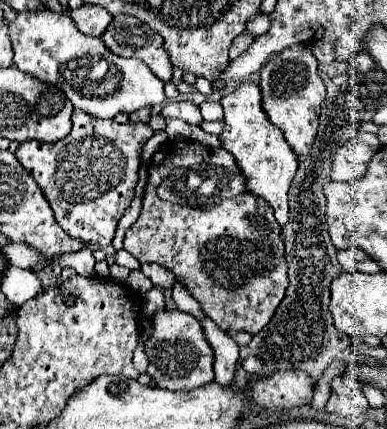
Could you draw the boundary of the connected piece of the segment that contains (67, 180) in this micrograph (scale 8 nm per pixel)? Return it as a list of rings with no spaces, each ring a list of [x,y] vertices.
[[[73,111],[73,129],[71,135],[61,143],[23,143],[17,149],[17,159],[31,173],[31,177],[41,187],[45,199],[49,201],[59,227],[69,235],[85,243],[105,247],[113,241],[119,219],[135,197],[135,185],[139,179],[141,165],[141,147],[153,135],[153,129],[147,123],[129,121],[125,125],[111,119],[93,119],[83,111]]]

